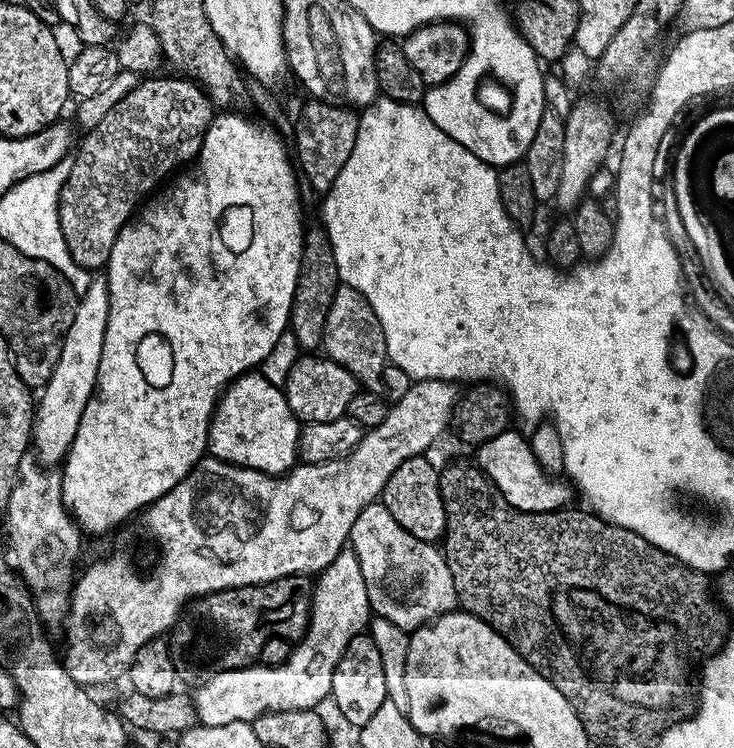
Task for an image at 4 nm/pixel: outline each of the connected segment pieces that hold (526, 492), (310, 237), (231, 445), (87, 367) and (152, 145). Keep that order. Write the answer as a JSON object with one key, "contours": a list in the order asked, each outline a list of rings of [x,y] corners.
{"contours":[[[[504,431],[479,445],[474,452],[475,463],[479,464],[492,485],[504,495],[506,502],[510,502],[510,506],[523,512],[555,512],[563,509],[567,505],[564,503],[571,498],[573,489],[563,479],[544,472],[538,464],[538,458],[532,453],[531,443],[514,431]]],[[[322,226],[305,227],[302,258],[294,286],[290,317],[292,337],[297,340],[301,349],[316,350],[323,345],[326,314],[330,314],[330,302],[334,302],[334,294],[340,289],[341,283],[338,262],[334,262],[334,246],[330,246],[327,230]]],[[[259,371],[245,372],[237,376],[223,392],[216,402],[216,409],[212,411],[212,421],[208,427],[208,452],[231,464],[243,468],[253,468],[271,476],[282,476],[292,471],[298,460],[300,451],[300,429],[302,425],[284,397],[284,389],[279,384],[266,382],[266,378]]],[[[89,279],[87,288],[83,289],[76,301],[74,322],[70,322],[70,330],[66,330],[62,354],[58,354],[54,374],[50,374],[34,404],[31,447],[34,449],[35,459],[45,466],[54,466],[63,461],[78,434],[82,410],[86,410],[86,402],[90,402],[96,390],[98,362],[102,362],[102,342],[109,318],[110,294],[107,279]]],[[[156,78],[141,79],[136,88],[130,90],[130,94],[126,94],[126,98],[122,98],[122,102],[118,102],[118,106],[106,114],[106,118],[102,118],[102,122],[98,122],[95,128],[87,129],[76,156],[74,152],[70,178],[66,178],[60,191],[60,225],[70,256],[83,268],[95,270],[107,265],[118,234],[131,221],[145,197],[153,191],[151,188],[167,172],[175,173],[181,166],[195,160],[212,121],[214,105],[199,84],[188,78],[152,79]]]]}

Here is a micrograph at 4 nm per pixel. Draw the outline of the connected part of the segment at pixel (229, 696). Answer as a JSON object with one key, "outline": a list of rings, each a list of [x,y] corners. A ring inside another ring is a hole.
{"outline":[[[350,550],[339,552],[334,562],[315,577],[308,629],[295,641],[288,660],[271,666],[257,662],[238,670],[212,673],[194,692],[197,721],[206,726],[230,726],[230,722],[247,724],[257,720],[263,712],[319,709],[319,704],[332,695],[338,658],[342,658],[346,646],[350,646],[350,638],[361,635],[369,623],[370,609],[362,566]]]}

